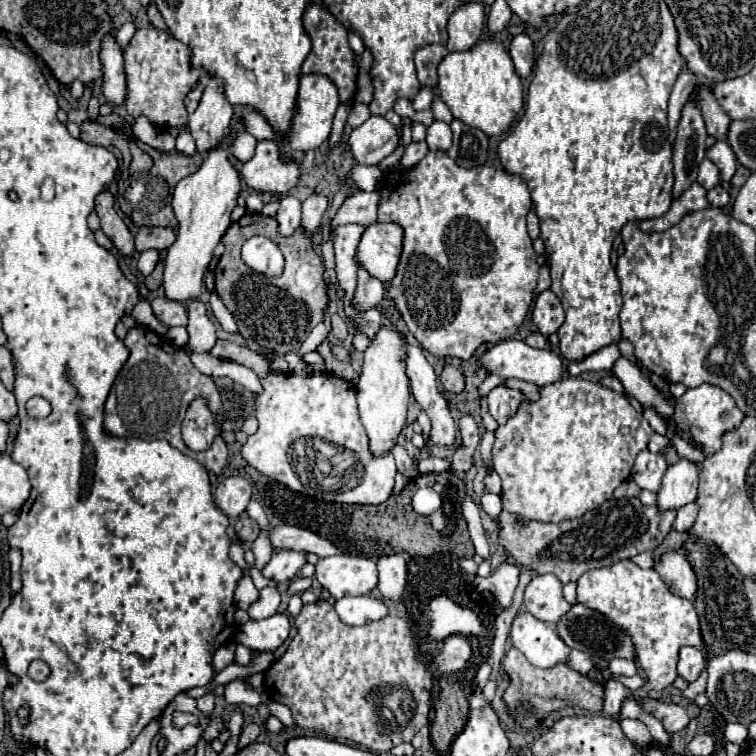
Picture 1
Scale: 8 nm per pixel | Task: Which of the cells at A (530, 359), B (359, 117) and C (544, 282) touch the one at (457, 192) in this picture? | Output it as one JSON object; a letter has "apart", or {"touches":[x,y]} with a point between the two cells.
{"A":{"touches":[502,340]},"B":"apart","C":{"touches":[536,282]}}

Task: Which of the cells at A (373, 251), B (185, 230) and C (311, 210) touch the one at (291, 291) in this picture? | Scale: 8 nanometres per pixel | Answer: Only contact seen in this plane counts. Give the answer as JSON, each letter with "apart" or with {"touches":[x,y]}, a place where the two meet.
{"A":"apart","B":{"touches":[224,232]},"C":{"touches":[304,234]}}

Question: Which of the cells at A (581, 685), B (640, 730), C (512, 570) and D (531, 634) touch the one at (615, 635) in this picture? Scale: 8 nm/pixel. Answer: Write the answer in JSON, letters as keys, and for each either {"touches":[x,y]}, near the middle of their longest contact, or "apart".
{"A":"apart","B":"apart","C":"apart","D":{"touches":[572,647]}}

